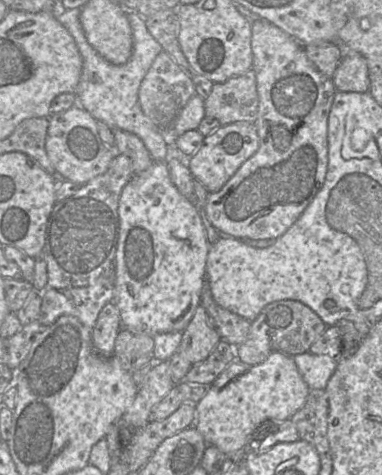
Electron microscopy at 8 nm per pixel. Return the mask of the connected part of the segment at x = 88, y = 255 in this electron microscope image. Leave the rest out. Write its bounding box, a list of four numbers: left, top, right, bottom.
[34,152,133,328]

